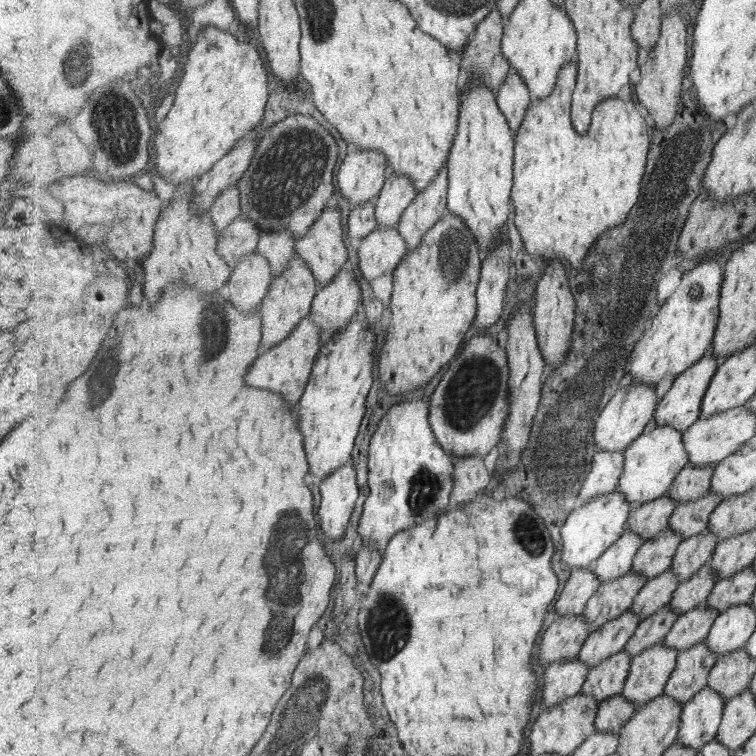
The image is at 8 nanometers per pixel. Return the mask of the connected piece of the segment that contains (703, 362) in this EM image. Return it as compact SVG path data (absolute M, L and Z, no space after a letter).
M709 352L697 364L694 364L688 371L683 372L674 379L669 391L664 395L657 405L654 424L667 426L670 424L673 428L681 432L688 431L699 419L702 413L702 404L709 385L720 367L719 358Z

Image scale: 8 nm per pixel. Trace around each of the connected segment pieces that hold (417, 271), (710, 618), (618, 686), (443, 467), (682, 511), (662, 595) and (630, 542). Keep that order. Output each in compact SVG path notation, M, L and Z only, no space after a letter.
M447 211L440 223L428 230L421 244L410 250L397 265L393 272L391 302L388 305L392 317L378 362L378 377L391 396L398 396L403 392L417 392L443 366L447 366L447 362L455 358L463 344L463 338L467 336L469 328L474 326L478 313L477 287L481 282L482 263L483 258L475 233L465 224L465 220Z
M698 605L693 610L679 615L663 642L669 648L677 649L679 652L693 649L709 637L719 615L720 611L716 608Z
M626 649L617 655L609 656L609 659L590 670L582 692L595 697L599 704L613 696L621 695L630 676L632 660L633 655L629 655Z
M433 388L409 400L393 405L379 422L369 445L369 496L357 532L359 542L369 541L384 552L398 532L407 531L432 519L450 506L449 500L456 481L456 463L451 451L438 442L430 421Z
M709 492L703 498L681 502L670 518L670 526L684 536L684 539L704 532L710 525L710 516L723 500L725 498L721 494Z
M672 569L649 580L630 608L643 621L668 606L679 588L680 578Z
M627 527L618 542L613 544L593 567L602 584L605 581L622 578L632 570L636 554L644 542L645 540L638 532Z

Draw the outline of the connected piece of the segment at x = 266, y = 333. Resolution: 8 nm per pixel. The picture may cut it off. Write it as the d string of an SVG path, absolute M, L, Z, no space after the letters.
M295 254L284 274L272 281L268 296L261 304L263 317L262 352L283 343L296 330L297 325L312 312L313 301L319 292L319 284L309 263L299 254Z

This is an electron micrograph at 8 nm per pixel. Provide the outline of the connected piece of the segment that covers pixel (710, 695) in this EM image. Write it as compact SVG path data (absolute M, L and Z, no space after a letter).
M708 686L684 705L680 734L676 742L697 751L716 740L724 718L725 698Z

